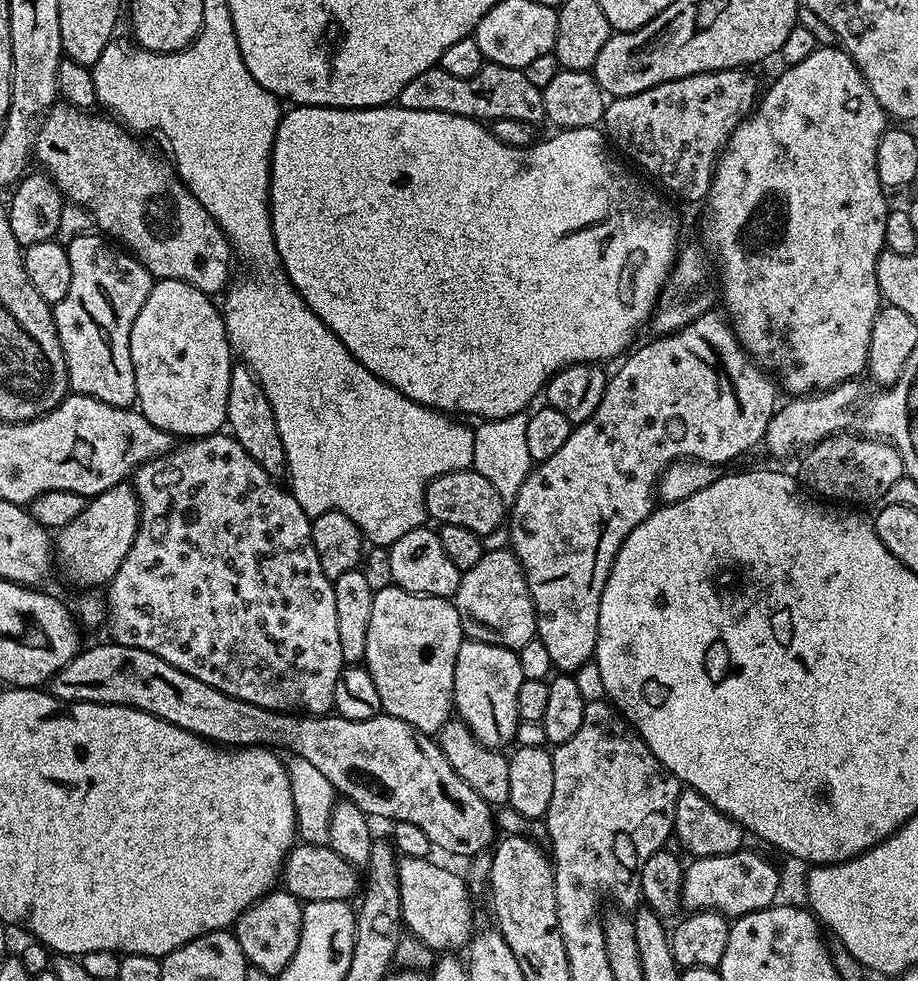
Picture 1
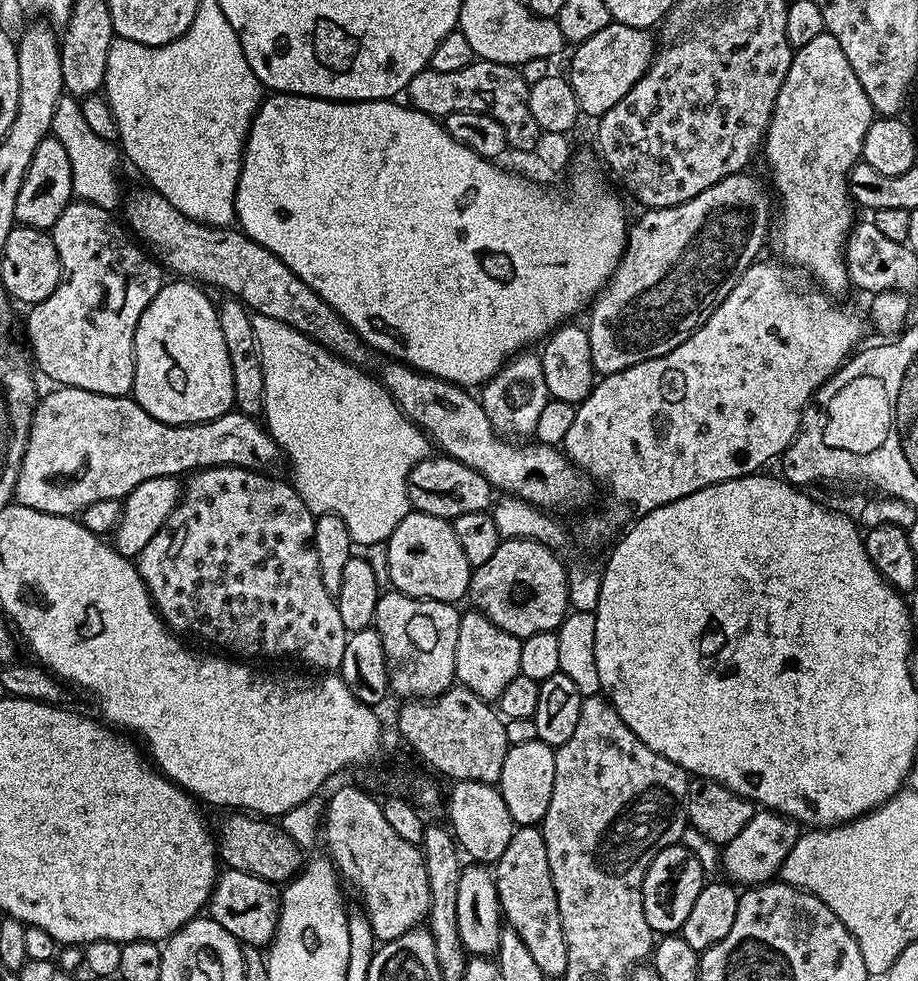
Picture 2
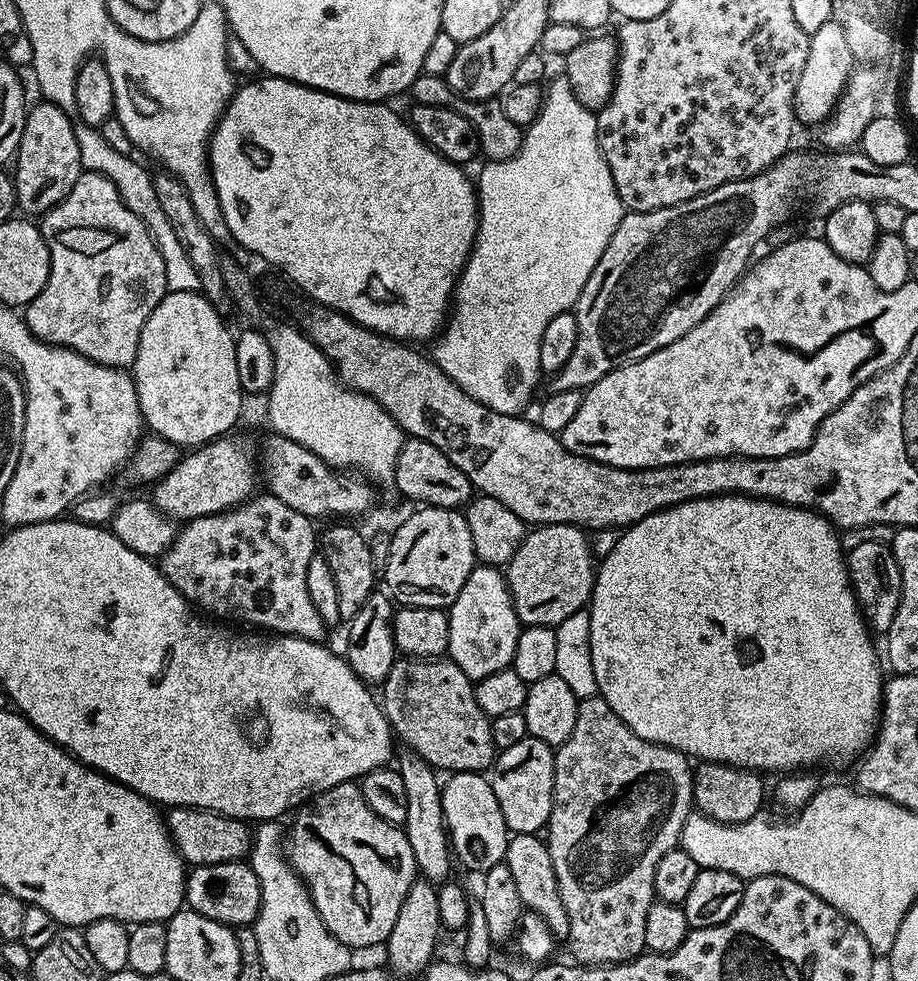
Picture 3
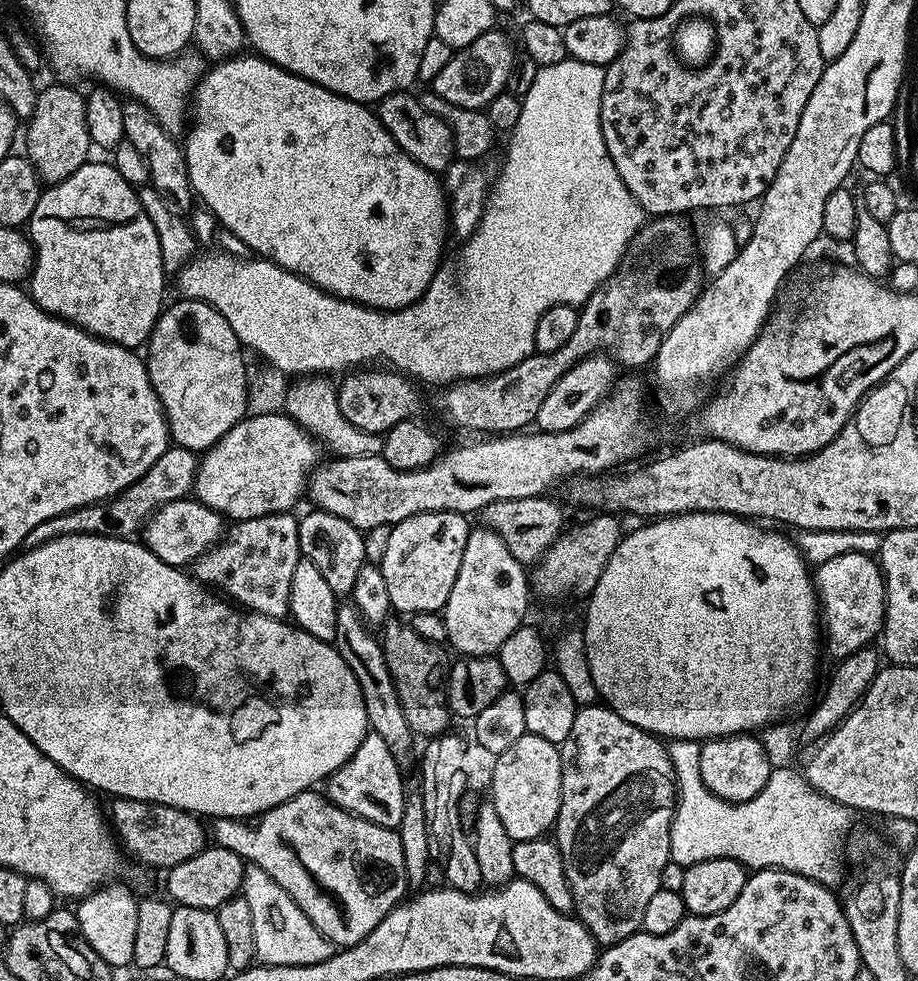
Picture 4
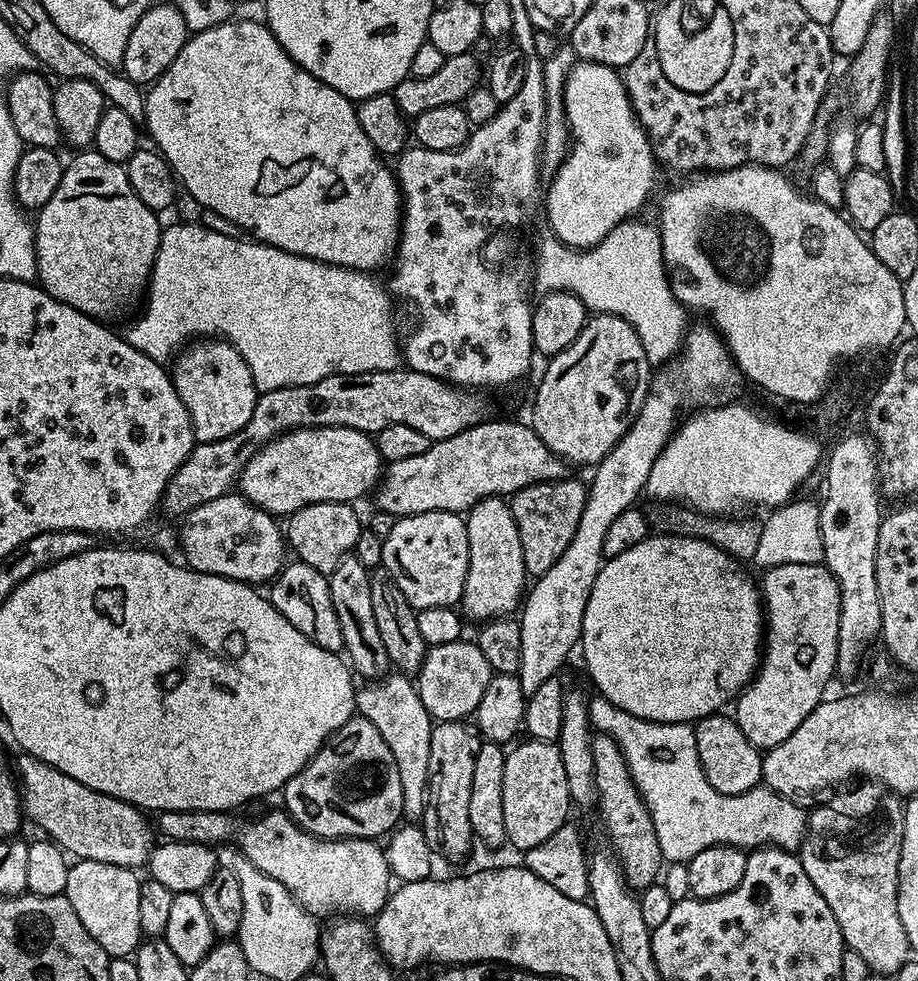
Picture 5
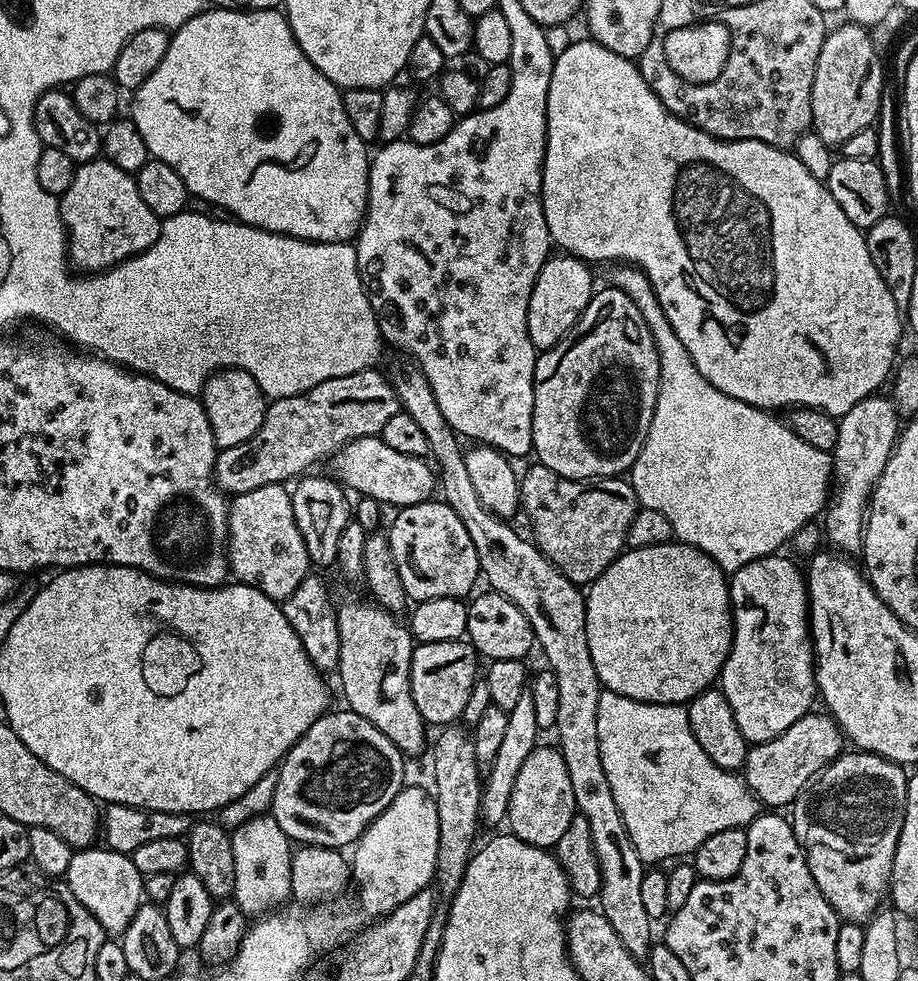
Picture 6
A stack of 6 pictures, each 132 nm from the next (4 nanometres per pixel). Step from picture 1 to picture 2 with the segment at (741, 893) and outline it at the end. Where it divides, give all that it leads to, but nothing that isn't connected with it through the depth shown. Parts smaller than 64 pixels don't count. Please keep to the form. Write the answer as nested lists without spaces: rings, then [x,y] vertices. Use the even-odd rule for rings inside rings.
[[[757,810],[754,818],[746,822],[746,827],[731,842],[723,845],[722,872],[724,868],[725,874],[729,876],[725,877],[736,886],[755,886],[775,881],[801,834],[801,825],[788,816],[781,816],[779,812]]]

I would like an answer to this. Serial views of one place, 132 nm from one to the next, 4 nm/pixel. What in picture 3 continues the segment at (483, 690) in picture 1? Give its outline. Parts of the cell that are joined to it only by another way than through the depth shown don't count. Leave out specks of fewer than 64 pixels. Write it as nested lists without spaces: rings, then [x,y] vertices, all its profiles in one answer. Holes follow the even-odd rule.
[[[477,566],[472,569],[470,578],[462,586],[458,598],[447,609],[448,650],[447,659],[454,661],[458,670],[473,682],[490,678],[498,670],[510,668],[514,658],[514,646],[522,625],[514,610],[512,595],[508,593],[505,573],[496,566]]]

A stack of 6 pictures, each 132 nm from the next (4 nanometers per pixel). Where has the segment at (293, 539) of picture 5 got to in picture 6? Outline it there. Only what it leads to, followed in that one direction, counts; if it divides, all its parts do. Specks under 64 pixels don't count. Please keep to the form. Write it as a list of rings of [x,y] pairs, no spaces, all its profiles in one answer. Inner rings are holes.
[[[305,474],[299,477],[291,489],[294,520],[298,522],[298,530],[302,530],[302,540],[306,542],[309,561],[313,565],[329,564],[332,566],[336,562],[338,541],[342,530],[346,530],[346,522],[353,519],[354,508],[350,500],[348,504],[349,493],[339,480],[328,474],[312,475],[316,474]]]

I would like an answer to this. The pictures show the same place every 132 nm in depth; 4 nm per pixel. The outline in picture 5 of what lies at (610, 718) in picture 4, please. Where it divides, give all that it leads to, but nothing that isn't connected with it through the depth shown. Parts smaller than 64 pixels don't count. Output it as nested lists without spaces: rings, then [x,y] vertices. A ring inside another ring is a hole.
[[[593,735],[592,749],[594,750],[594,770],[596,771],[596,790],[598,793],[598,809],[604,819],[604,828],[608,831],[608,840],[611,851],[616,853],[617,860],[624,870],[624,878],[633,889],[643,890],[651,884],[657,883],[662,872],[662,857],[658,846],[658,834],[654,834],[654,822],[648,813],[648,807],[644,805],[644,799],[636,789],[636,783],[632,781],[630,770],[624,761],[624,755],[620,753],[620,747],[614,742],[612,736]]]

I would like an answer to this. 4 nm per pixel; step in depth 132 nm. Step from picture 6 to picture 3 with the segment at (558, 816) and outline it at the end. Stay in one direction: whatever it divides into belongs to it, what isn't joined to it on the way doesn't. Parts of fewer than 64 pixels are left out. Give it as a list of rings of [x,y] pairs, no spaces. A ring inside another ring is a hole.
[[[530,735],[524,736],[522,742],[517,742],[515,746],[503,749],[495,757],[490,769],[490,781],[509,833],[536,834],[547,825],[552,813],[555,765],[556,754],[553,745]]]

